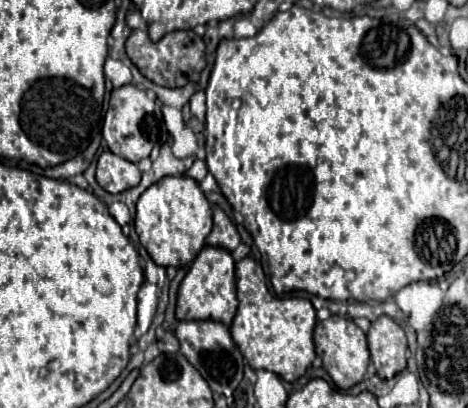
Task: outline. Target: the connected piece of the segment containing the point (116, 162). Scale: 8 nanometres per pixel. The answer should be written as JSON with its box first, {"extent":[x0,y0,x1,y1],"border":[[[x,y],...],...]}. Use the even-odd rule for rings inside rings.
{"extent":[96,151,140,193],"border":[[[104,151],[98,159],[96,181],[108,193],[122,193],[140,183],[140,171],[134,163],[122,159],[110,151]]]}

